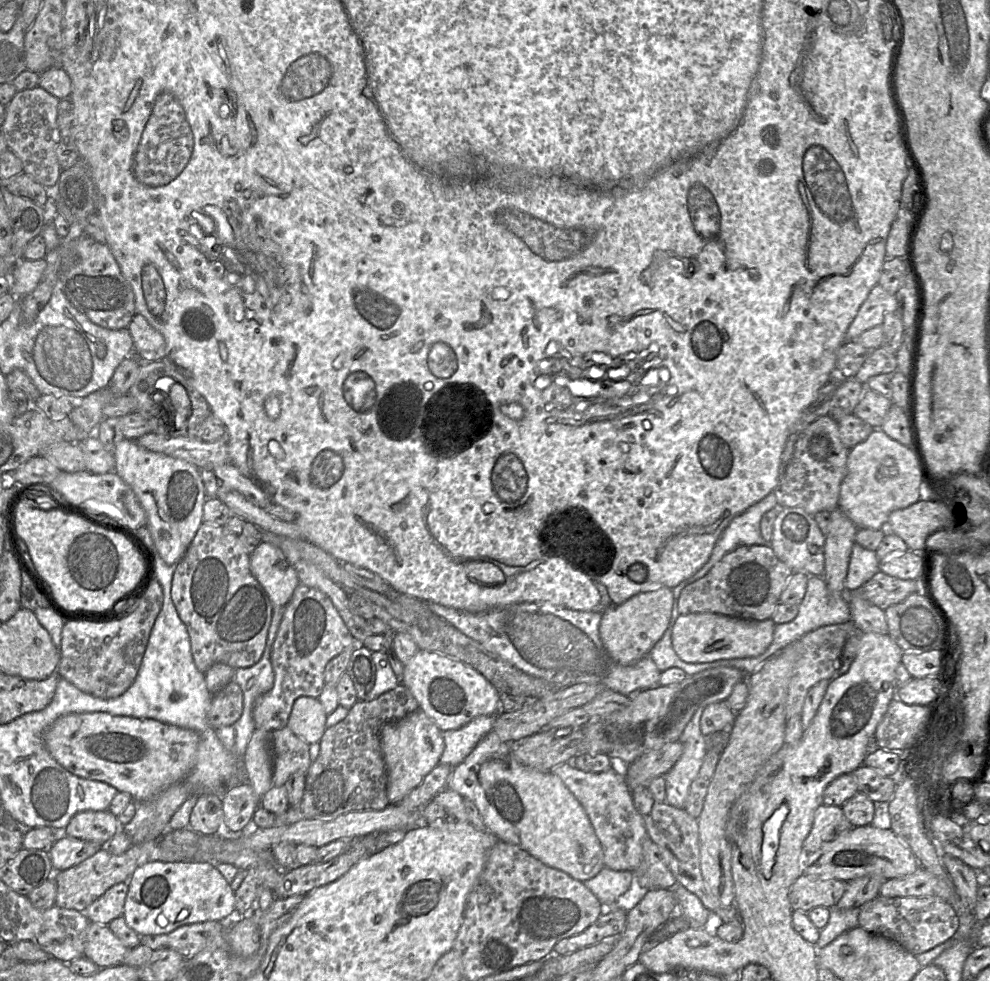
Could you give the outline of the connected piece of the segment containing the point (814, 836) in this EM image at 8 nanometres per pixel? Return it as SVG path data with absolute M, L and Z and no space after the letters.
M820 805L815 811L811 830L803 842L804 857L837 839L852 828L842 807Z

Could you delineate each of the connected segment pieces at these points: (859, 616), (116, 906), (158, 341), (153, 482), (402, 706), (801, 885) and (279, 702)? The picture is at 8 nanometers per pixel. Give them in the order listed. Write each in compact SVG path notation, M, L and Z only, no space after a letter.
M846 592L851 621L860 633L888 634L884 610L851 592Z
M127 882L114 885L90 904L84 914L91 922L108 925L123 914L128 890Z
M135 314L127 329L133 343L133 353L141 362L155 361L165 357L165 340L141 314Z
M125 438L116 445L113 455L115 458L114 472L133 490L145 513L146 526L159 555L166 564L175 566L182 559L203 523L203 505L207 497L200 469L184 460L146 450L136 441Z
M401 683L373 701L357 701L348 715L338 724L326 728L320 739L320 752L306 773L306 783L301 801L289 806L282 814L271 813L261 806L254 812L252 824L261 829L287 826L302 820L332 820L340 815L354 811L383 810L390 803L387 798L387 770L380 747L380 731L392 721L406 717L419 709L419 704L412 693Z
M801 875L789 890L793 911L808 912L816 907L835 907L847 888L847 882L837 879L817 879Z
M301 583L286 605L271 652L271 663L274 671L273 688L256 699L253 705L252 716L255 729L274 731L287 726L294 702L299 697L319 698L325 685L324 672L328 662L349 647L357 644L349 629L330 598L318 589L305 586Z

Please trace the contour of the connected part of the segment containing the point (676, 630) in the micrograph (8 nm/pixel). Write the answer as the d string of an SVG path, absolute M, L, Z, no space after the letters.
M712 612L679 615L672 631L672 646L678 657L686 663L752 658L767 650L772 643L774 629L772 619L744 620Z

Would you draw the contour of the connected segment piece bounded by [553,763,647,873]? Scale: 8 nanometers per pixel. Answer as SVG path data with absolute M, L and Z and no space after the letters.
M565 763L554 768L553 773L563 781L588 815L602 845L605 868L634 873L643 859L643 842L647 838L647 831L622 772L611 769L599 774L586 773L571 763Z

